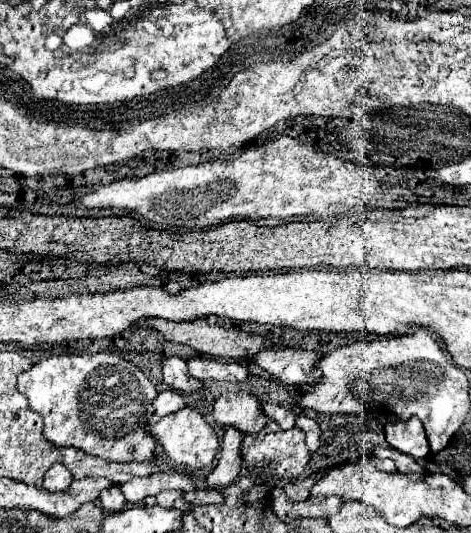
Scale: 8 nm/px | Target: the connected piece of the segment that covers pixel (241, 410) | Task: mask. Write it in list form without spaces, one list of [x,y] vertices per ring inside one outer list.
[[[252,393],[222,395],[214,403],[212,415],[220,427],[234,427],[244,435],[258,435],[268,423],[268,417],[262,413],[262,407]]]

